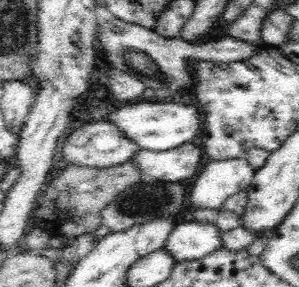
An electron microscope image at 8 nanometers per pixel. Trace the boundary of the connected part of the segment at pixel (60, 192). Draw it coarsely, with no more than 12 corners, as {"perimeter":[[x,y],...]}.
{"perimeter":[[131,161],[67,165],[31,221],[50,238],[89,235],[100,212],[143,179]]}

